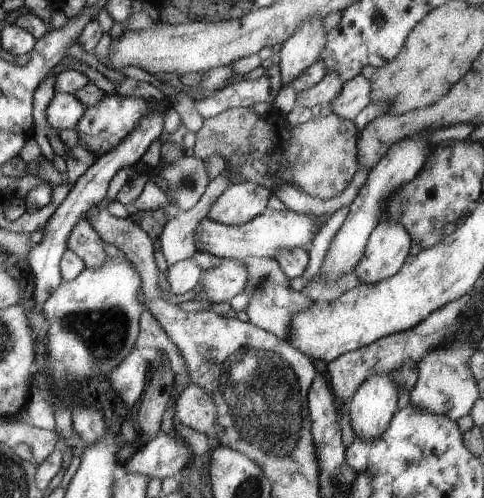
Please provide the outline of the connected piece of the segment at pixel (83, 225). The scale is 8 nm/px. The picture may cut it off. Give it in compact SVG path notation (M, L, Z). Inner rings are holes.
M84 217L72 229L67 240L67 248L83 259L89 269L101 267L107 262L104 246L106 242Z

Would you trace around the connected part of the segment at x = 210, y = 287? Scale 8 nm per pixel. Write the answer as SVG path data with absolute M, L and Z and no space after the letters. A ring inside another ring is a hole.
M222 259L220 265L202 271L204 299L211 304L230 302L236 294L248 290L248 272L243 261Z

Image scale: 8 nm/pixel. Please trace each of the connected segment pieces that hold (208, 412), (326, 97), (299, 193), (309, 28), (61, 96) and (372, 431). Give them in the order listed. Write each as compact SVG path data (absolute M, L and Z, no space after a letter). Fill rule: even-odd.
M188 384L175 398L173 420L207 434L217 422L217 405L211 396L195 384Z
M336 73L327 74L316 86L298 91L295 108L314 108L316 104L329 105L340 94L345 82Z
M293 184L282 185L275 189L273 195L285 204L292 212L311 217L319 217L325 214L332 215L342 206L349 205L359 192L354 184L346 187L340 194L331 199L321 199L306 194L301 188Z
M311 17L282 44L280 62L281 88L289 87L319 59L325 48L323 20Z
M55 93L46 109L47 123L54 130L74 129L85 114L85 103L73 93Z
M389 373L368 377L349 401L355 438L371 443L384 435L398 410L400 394Z

